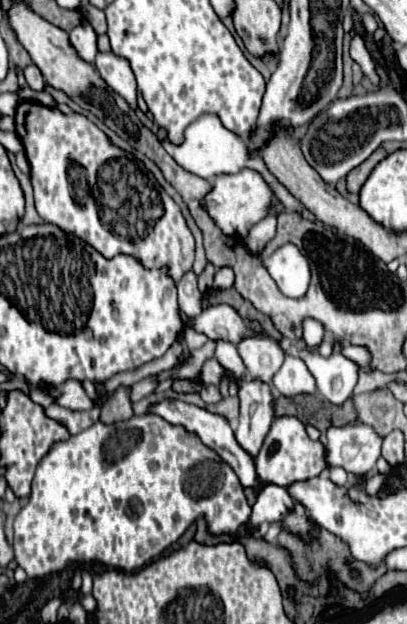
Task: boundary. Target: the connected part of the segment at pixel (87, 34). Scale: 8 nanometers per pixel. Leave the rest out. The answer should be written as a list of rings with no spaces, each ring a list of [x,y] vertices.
[[[81,23],[73,31],[69,31],[69,39],[71,39],[71,45],[77,49],[79,57],[85,59],[87,63],[93,63],[93,59],[99,51],[95,29],[89,23]]]

